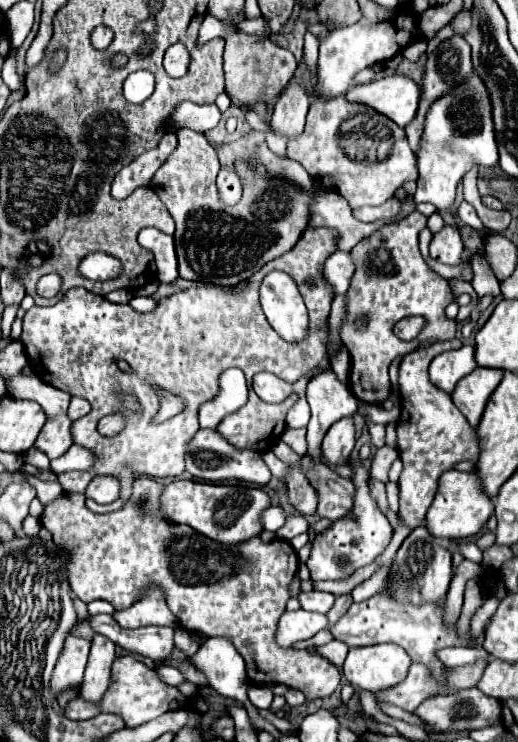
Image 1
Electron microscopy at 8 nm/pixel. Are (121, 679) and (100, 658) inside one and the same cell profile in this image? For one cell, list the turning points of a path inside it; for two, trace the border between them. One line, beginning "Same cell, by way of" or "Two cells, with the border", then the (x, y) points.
Two cells, with the border (78, 692), (83, 699), (89, 700), (91, 703), (97, 703), (103, 699), (104, 692), (107, 692), (109, 683), (111, 683), (112, 664), (117, 658)

